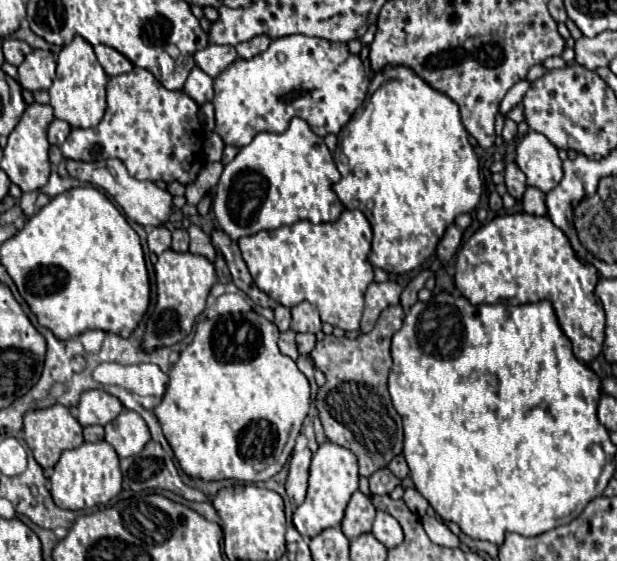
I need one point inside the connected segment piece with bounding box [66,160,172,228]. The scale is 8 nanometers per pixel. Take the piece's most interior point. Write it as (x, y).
(145, 203)

